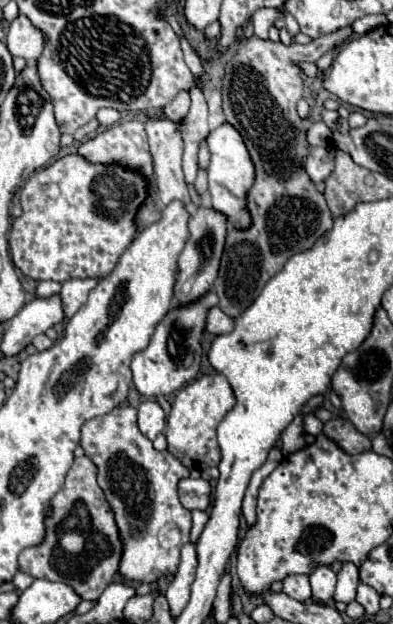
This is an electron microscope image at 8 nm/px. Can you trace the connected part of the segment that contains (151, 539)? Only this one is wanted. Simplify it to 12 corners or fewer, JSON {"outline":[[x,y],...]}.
{"outline":[[137,410],[87,420],[81,446],[123,544],[121,578],[175,574],[189,470]]}

